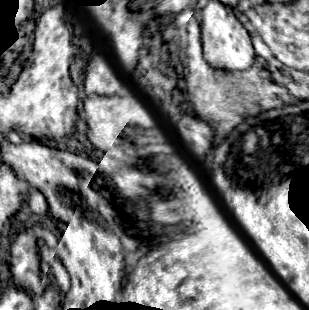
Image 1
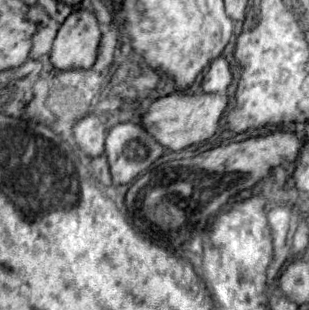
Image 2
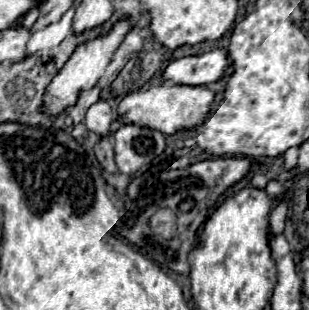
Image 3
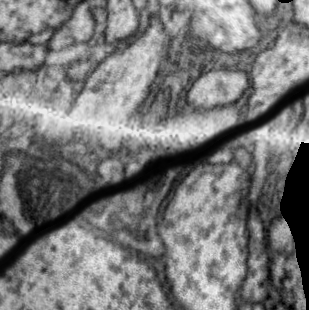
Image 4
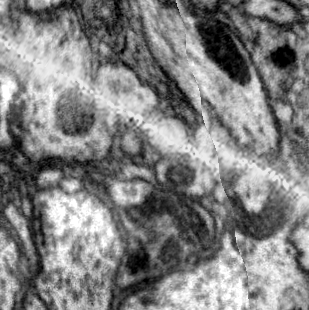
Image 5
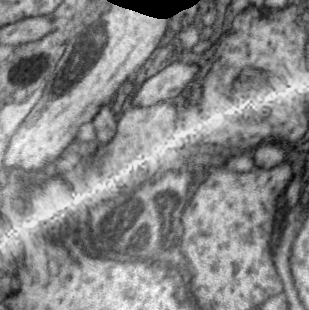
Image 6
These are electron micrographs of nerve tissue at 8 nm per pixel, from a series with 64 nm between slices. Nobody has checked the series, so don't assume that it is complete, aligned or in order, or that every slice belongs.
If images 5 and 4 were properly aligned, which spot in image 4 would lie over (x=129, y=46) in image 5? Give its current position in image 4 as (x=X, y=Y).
(x=202, y=49)

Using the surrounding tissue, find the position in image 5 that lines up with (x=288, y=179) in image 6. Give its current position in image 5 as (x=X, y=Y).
(x=32, y=197)

